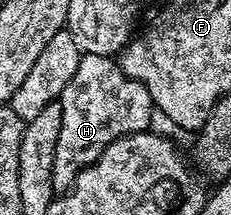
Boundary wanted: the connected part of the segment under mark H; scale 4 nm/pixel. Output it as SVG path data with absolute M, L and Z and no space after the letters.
M82 54L60 101L60 140L56 140L56 160L52 160L52 184L58 192L69 188L81 170L91 166L108 144L126 134L149 131L150 117L156 114L148 88L127 76L108 55Z

